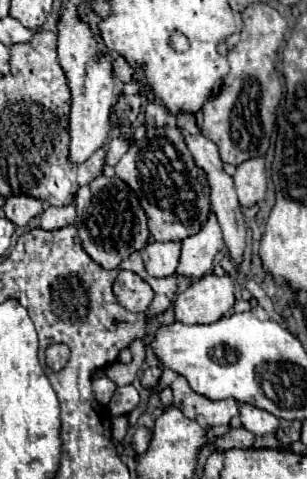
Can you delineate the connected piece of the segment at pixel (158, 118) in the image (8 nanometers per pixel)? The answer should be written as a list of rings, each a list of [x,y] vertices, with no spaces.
[[[148,103],[146,107],[146,123],[156,127],[166,127],[170,121],[170,113],[160,103]]]

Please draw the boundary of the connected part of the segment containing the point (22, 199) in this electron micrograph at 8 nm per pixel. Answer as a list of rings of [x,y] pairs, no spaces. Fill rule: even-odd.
[[[10,195],[4,203],[6,217],[18,227],[26,227],[28,221],[34,215],[38,215],[42,209],[44,209],[42,201],[36,197],[30,197],[30,195]]]

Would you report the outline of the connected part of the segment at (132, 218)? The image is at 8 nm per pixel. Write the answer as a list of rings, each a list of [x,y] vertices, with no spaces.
[[[96,177],[88,185],[82,185],[76,191],[76,211],[78,211],[78,235],[100,235],[100,239],[80,239],[84,251],[100,263],[104,269],[118,267],[132,251],[142,249],[148,239],[146,213],[140,207],[134,191],[118,177]]]

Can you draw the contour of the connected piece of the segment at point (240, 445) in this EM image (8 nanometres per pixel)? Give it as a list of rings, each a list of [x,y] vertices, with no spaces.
[[[244,427],[240,429],[230,429],[216,439],[216,449],[218,451],[228,451],[228,449],[250,449],[254,445],[254,435],[246,431]]]

